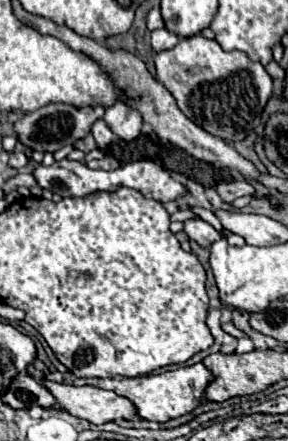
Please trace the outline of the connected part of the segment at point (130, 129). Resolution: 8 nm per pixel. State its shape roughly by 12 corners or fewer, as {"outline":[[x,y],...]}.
{"outline":[[122,99],[104,121],[124,141],[136,139],[142,115]]}

